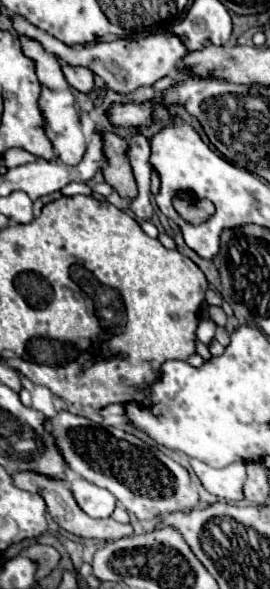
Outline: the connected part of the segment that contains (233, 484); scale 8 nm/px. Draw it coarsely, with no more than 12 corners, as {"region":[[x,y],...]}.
{"region":[[190,458],[202,486],[224,500],[242,500],[246,464],[212,468]]}

